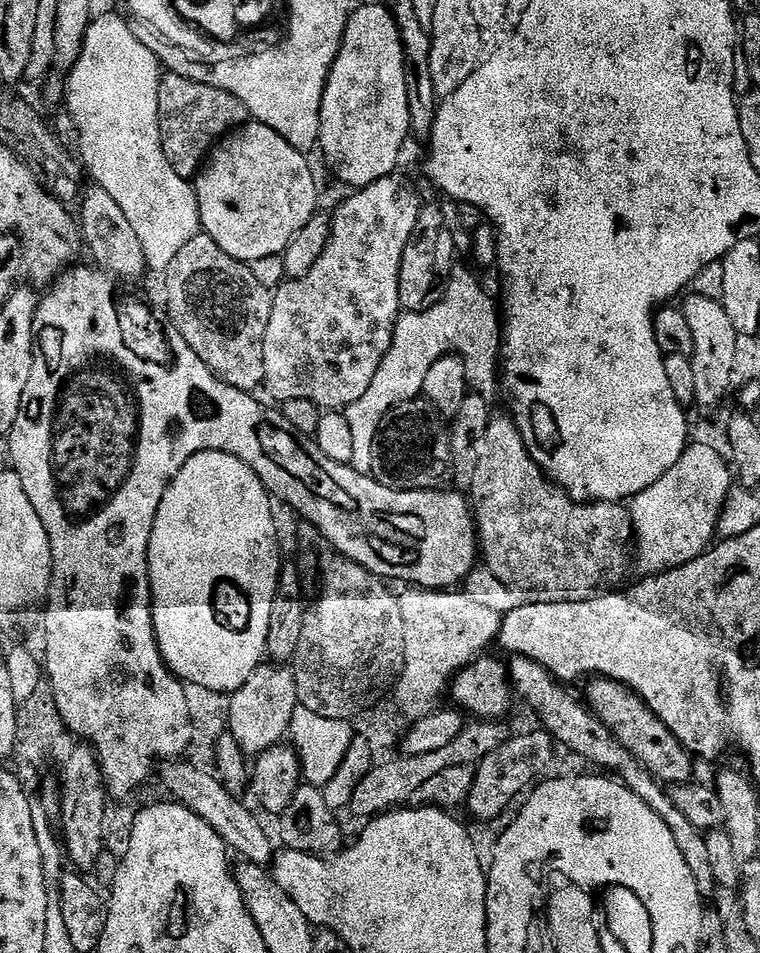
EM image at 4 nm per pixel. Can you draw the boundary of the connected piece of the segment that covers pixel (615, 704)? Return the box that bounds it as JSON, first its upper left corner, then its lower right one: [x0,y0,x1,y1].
[588,677,695,786]

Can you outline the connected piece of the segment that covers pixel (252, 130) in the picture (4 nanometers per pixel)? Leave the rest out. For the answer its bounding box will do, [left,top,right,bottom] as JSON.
[198,122,320,261]

